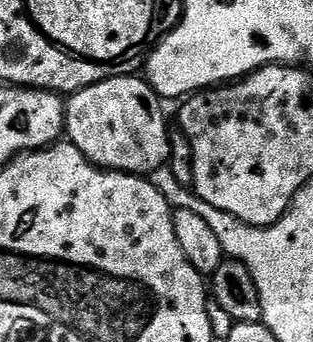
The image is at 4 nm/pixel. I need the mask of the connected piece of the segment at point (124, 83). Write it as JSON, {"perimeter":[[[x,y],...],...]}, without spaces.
{"perimeter":[[[128,73],[113,74],[110,79],[103,79],[80,91],[71,92],[66,103],[66,135],[92,163],[109,171],[126,171],[131,175],[147,176],[148,171],[156,171],[167,164],[172,153],[172,135],[168,123],[164,120],[162,100],[155,89],[148,84],[147,78],[135,79]]]}

